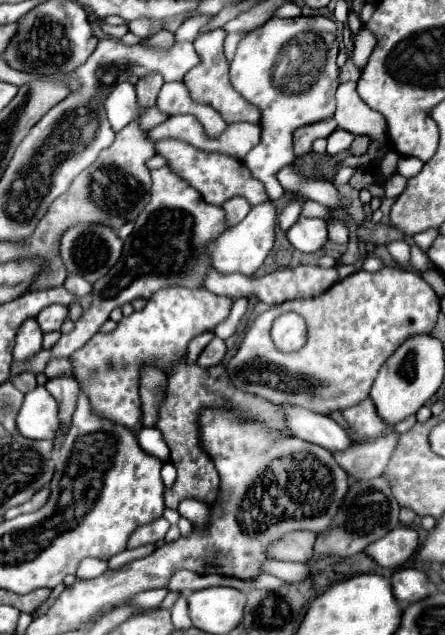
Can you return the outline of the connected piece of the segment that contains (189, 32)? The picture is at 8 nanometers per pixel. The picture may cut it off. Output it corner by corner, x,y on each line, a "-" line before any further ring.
192,17
192,19
188,19
180,29
178,29
178,33
174,35
178,41
182,41
182,39
188,39
188,41
194,41
196,39
196,35
198,35
198,31
206,25
206,23
210,23
210,19
212,17

